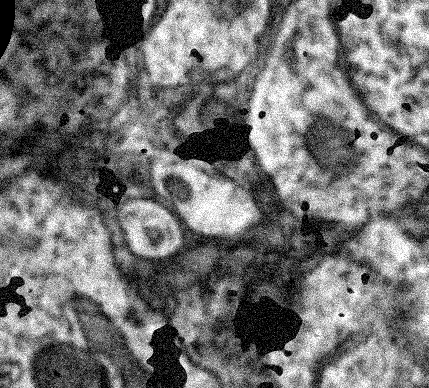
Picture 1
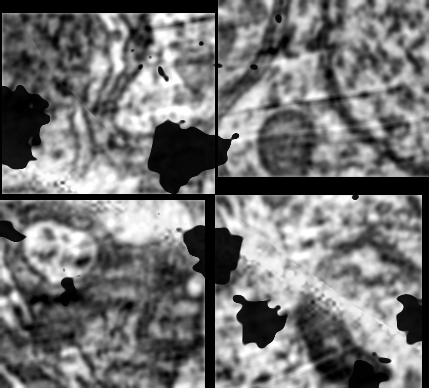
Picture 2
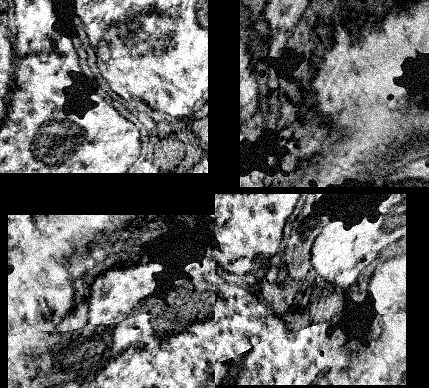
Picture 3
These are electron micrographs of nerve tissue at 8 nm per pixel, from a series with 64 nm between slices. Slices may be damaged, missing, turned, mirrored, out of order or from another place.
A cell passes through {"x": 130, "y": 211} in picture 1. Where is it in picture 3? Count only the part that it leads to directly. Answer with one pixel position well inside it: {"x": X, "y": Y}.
{"x": 18, "y": 314}

